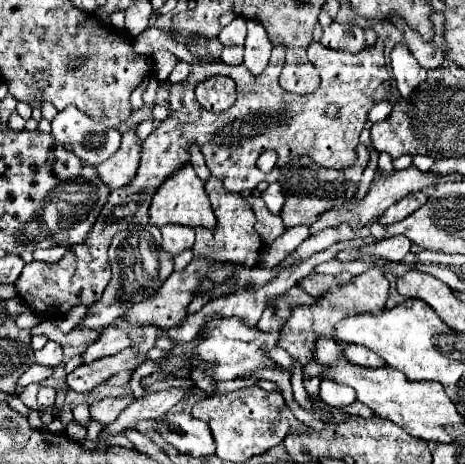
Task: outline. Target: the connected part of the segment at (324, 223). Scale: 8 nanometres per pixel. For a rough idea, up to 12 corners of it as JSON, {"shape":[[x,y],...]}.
{"shape":[[415,166],[377,174],[353,210],[329,210],[311,234],[335,224],[367,224],[389,204],[431,186],[437,176]]}

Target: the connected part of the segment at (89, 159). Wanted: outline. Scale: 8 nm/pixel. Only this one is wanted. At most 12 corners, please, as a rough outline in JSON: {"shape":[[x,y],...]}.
{"shape":[[73,106],[51,134],[91,166],[121,146],[119,132]]}

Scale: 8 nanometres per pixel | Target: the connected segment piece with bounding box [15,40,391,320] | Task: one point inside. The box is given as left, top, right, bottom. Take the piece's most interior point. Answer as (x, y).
(264, 117)

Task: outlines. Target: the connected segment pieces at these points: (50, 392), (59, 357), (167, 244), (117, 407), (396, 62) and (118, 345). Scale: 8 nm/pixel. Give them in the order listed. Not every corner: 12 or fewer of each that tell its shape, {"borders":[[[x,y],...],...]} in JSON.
{"borders":[[[41,388],[37,402],[45,408],[55,404],[55,390]],[[47,342],[35,352],[35,362],[59,366],[63,350],[57,342]],[[167,224],[161,248],[171,256],[195,242],[195,230]],[[127,398],[91,404],[91,420],[109,426],[129,406]],[[403,44],[391,52],[391,68],[403,100],[425,82],[427,70]],[[109,326],[81,354],[83,362],[113,356],[131,346],[121,326]]]}

